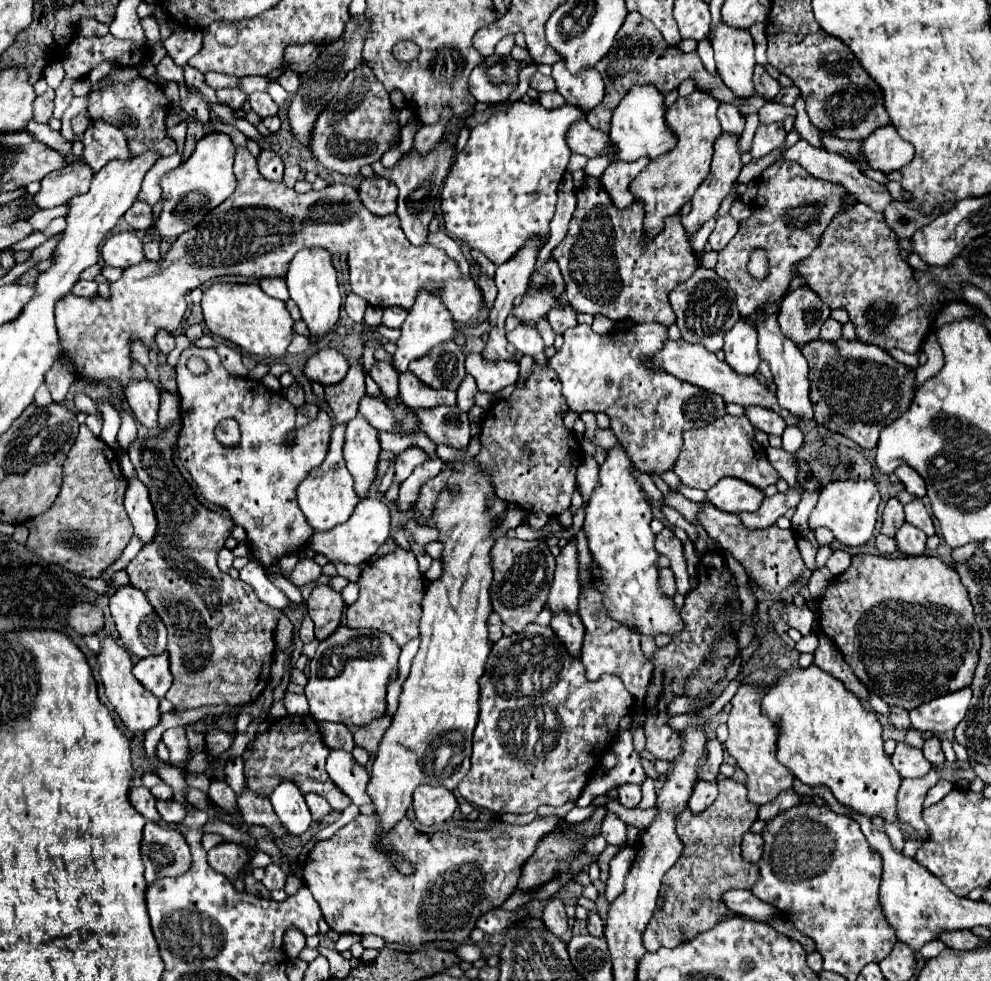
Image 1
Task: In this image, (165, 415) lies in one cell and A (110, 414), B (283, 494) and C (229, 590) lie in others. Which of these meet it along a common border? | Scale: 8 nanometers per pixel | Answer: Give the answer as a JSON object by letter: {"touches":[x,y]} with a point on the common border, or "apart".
{"A":"apart","B":{"touches":[179,407]},"C":{"touches":[171,426]}}

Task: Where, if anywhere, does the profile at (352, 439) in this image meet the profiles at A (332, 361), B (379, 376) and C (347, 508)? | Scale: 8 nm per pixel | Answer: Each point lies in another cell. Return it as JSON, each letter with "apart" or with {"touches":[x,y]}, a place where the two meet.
{"A":"apart","B":"apart","C":{"touches":[345,463]}}

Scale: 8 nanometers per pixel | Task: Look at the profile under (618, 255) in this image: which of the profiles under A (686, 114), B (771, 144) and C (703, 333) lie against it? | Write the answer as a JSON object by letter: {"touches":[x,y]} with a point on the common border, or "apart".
{"A":{"touches":[645,219]},"B":"apart","C":{"touches":[673,290]}}

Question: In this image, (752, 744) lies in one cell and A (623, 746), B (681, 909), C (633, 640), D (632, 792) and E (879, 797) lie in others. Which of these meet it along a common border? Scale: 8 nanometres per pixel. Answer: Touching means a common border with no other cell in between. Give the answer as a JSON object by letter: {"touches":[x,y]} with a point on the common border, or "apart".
{"A":"apart","B":{"touches":[748,799]},"C":"apart","D":"apart","E":{"touches":[778,735]}}

